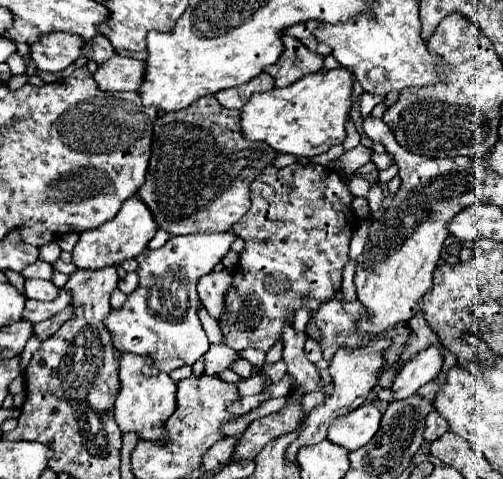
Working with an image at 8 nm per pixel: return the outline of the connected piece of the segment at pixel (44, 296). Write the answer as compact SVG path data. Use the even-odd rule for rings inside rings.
M26 279L26 297L36 301L50 301L58 297L58 287L54 287L52 281L40 281L40 279Z

